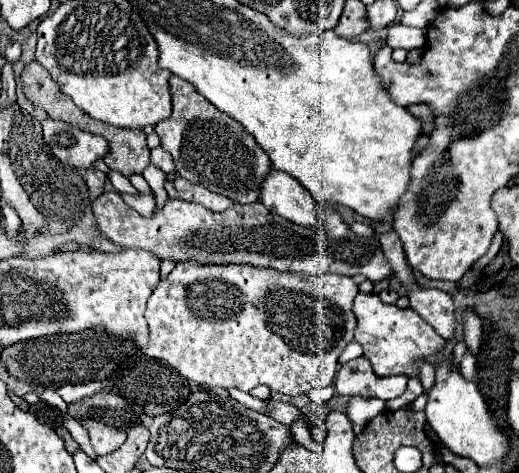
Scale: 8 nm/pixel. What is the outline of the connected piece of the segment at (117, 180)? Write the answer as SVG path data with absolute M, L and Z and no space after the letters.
M112 170L110 174L108 174L108 178L110 178L110 182L112 182L112 186L120 192L120 194L130 194L130 196L138 196L138 190L130 184L130 180L126 178L126 176L122 176L120 172L116 172L116 170Z

